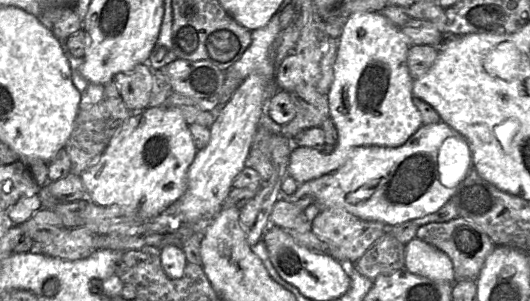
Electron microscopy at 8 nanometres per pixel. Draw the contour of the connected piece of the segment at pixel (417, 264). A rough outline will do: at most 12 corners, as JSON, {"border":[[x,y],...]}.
{"border":[[417,237],[406,244],[404,269],[455,282],[450,258]]}

